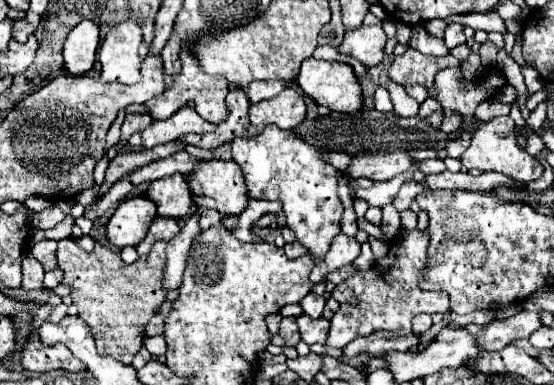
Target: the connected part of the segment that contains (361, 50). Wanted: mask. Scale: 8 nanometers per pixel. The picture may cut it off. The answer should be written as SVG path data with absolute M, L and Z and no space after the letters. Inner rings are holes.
M373 25L373 27L359 27L353 31L347 31L343 37L343 43L337 47L337 51L347 53L355 59L359 59L365 67L373 67L383 59L383 49L385 49L387 35L383 27Z

